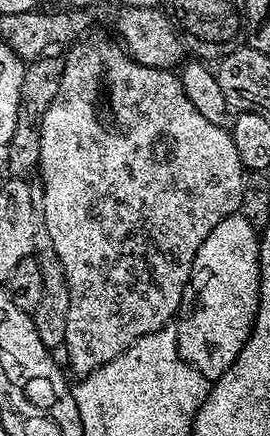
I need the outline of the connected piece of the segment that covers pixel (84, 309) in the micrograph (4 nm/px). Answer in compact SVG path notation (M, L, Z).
M87 36L77 42L67 52L71 53L65 54L66 66L60 79L60 91L56 91L56 99L52 99L48 111L44 111L40 127L40 159L36 170L37 176L42 176L40 184L44 191L44 207L40 211L40 221L48 231L48 239L52 239L52 247L64 267L70 292L64 352L78 375L99 369L104 363L126 352L128 347L135 345L144 335L160 331L179 316L182 296L186 284L190 282L192 263L198 258L200 243L204 243L208 235L212 235L212 227L216 227L216 223L239 212L244 182L240 155L236 155L236 143L232 143L229 132L223 126L210 123L200 115L185 94L181 80L171 70L141 65L117 40L114 42L106 37L94 36Z

